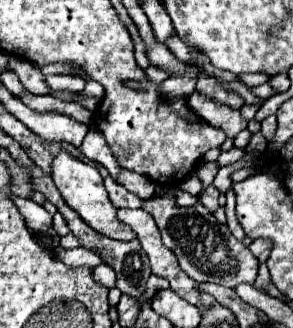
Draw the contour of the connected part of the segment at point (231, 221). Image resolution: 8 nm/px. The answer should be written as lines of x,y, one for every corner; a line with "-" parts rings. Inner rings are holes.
230,194
230,198
228,198
228,204
226,204
225,209
226,214
226,225
228,226
230,232
238,238
238,240
244,240
244,230
242,230
242,226
237,220
236,212
234,209
234,200
232,200
232,194

